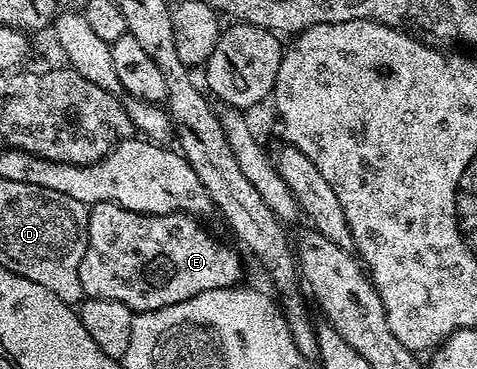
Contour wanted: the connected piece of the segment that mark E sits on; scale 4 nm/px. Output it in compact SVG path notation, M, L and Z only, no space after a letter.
M109 201L91 206L88 210L88 246L80 264L85 298L114 299L126 303L126 307L137 314L194 299L194 295L202 295L202 291L237 288L244 273L239 255L218 238L211 237L196 221L199 220L195 216L186 213L135 213Z

